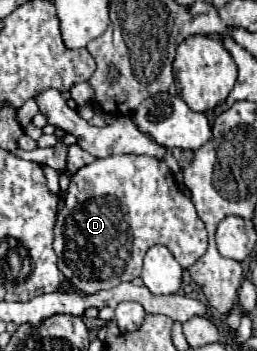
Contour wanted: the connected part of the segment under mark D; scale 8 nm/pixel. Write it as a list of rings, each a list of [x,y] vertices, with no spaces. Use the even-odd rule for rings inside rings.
[[[111,155],[97,159],[71,175],[71,185],[65,191],[65,201],[53,227],[53,249],[59,257],[59,271],[77,291],[95,295],[103,289],[113,289],[119,283],[133,281],[141,275],[143,255],[155,243],[167,247],[183,269],[191,267],[207,251],[205,225],[197,217],[191,199],[177,187],[165,161],[147,155]]]

